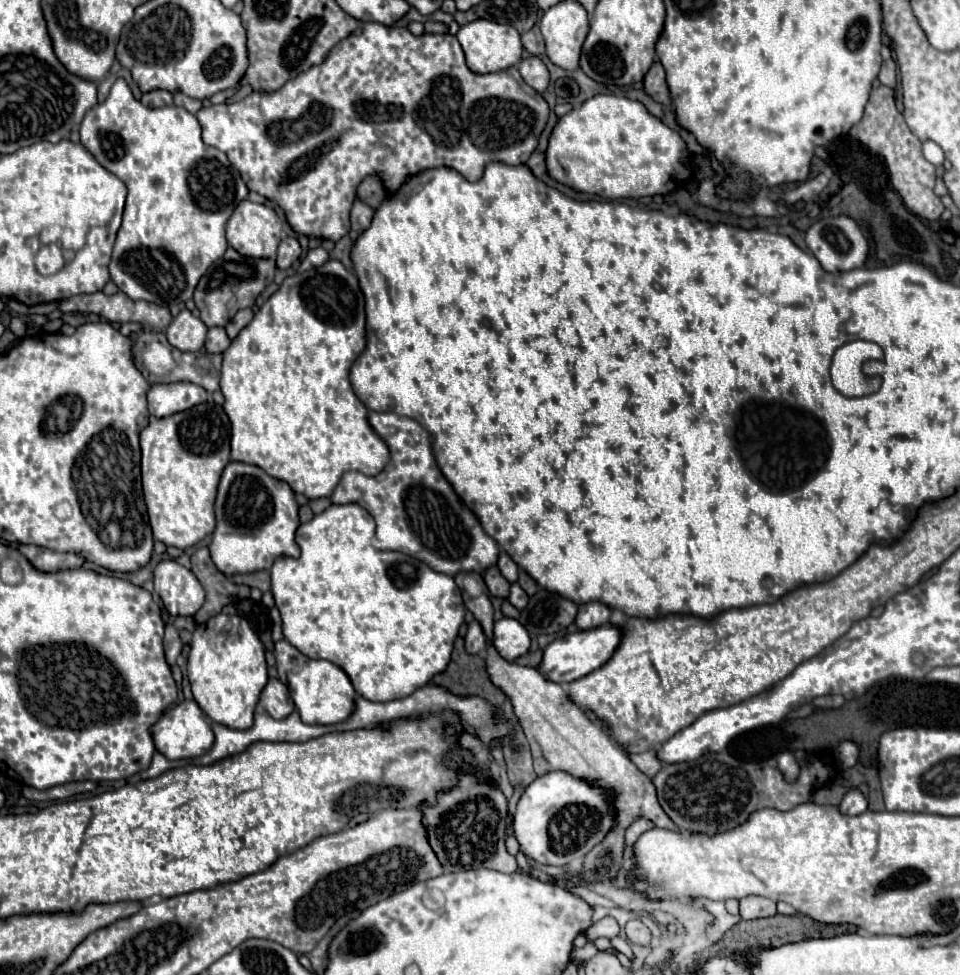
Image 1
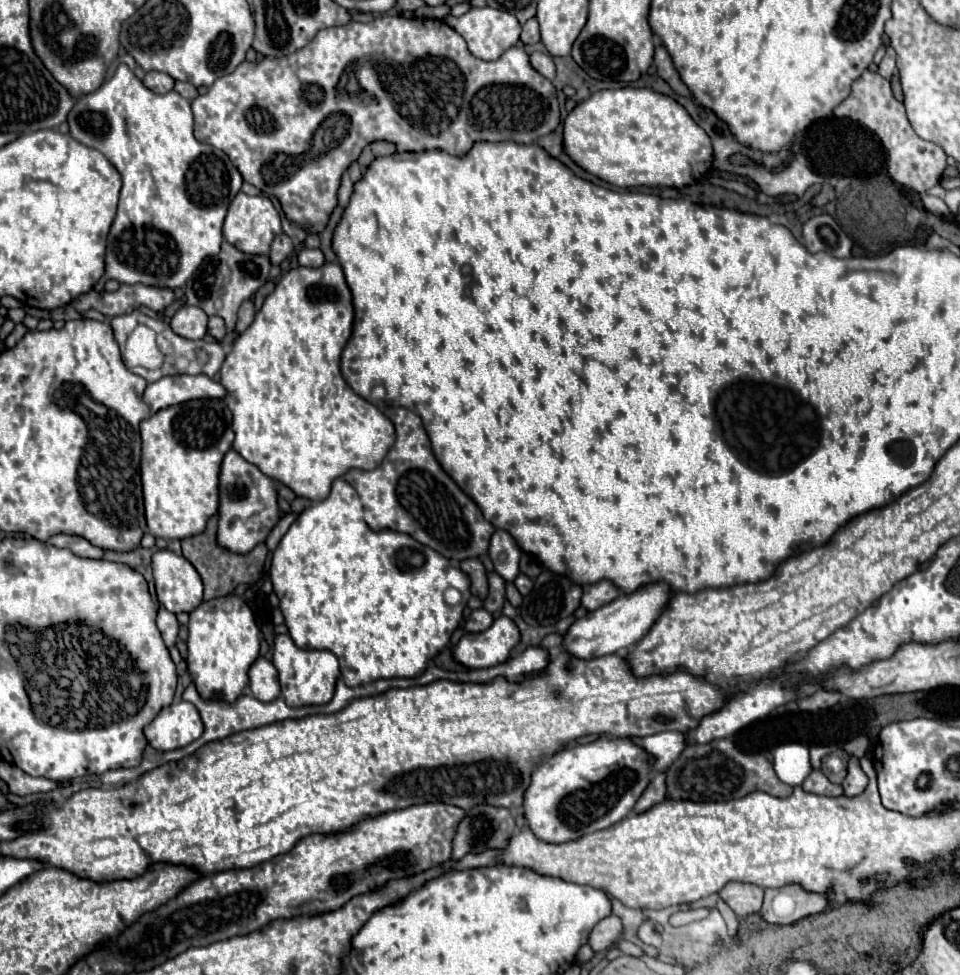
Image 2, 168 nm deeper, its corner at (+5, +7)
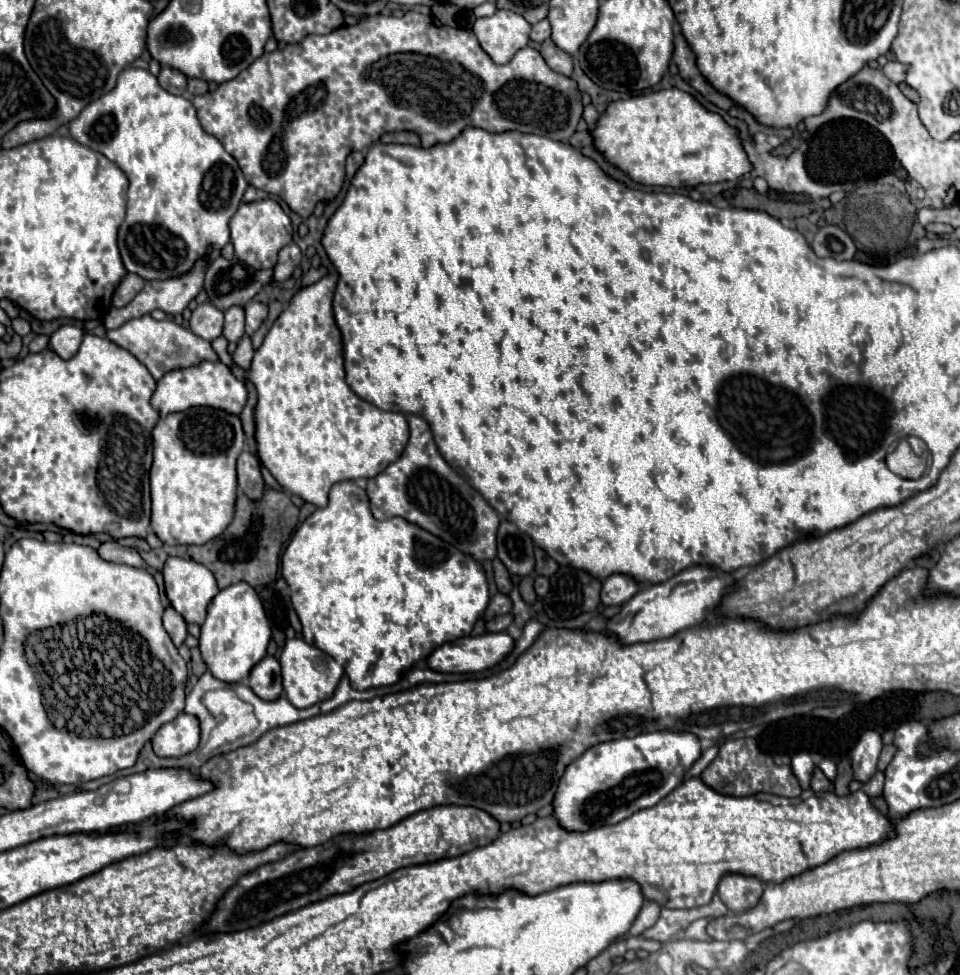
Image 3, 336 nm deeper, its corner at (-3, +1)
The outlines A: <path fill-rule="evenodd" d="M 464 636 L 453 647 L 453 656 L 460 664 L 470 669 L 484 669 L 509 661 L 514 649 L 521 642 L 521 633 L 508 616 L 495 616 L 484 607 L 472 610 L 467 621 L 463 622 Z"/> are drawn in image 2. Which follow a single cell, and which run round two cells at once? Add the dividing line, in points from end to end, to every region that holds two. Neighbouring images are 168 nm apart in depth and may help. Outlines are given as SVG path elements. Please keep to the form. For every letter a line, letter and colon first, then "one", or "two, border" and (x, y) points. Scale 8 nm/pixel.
A: two, border (496, 616), (491, 621), (491, 624), (481, 632), (465, 633)

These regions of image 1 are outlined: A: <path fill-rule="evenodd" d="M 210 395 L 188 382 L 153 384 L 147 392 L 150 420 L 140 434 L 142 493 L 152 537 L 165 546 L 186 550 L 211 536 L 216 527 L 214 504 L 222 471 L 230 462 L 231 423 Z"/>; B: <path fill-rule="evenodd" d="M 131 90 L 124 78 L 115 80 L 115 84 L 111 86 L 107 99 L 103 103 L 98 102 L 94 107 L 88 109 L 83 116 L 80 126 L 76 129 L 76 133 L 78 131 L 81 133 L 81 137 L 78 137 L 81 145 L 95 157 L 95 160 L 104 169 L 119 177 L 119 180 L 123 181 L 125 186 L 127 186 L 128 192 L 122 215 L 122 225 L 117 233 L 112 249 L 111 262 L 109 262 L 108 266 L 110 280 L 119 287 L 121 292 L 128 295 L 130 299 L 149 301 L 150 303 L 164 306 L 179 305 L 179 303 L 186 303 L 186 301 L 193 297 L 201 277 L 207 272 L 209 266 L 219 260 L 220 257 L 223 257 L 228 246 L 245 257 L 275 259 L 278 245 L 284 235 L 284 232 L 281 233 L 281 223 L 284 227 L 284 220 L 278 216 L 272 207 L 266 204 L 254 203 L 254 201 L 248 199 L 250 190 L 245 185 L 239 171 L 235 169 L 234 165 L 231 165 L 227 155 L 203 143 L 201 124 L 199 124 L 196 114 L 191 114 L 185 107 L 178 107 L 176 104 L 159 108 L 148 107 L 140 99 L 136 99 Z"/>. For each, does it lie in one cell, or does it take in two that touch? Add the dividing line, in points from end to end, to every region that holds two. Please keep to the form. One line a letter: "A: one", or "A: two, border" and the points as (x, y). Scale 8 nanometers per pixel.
A: two, border (210, 399), (200, 402), (191, 408), (166, 416), (150, 416)
B: two, border (247, 198), (245, 197), (234, 208), (227, 219), (225, 237), (228, 245)

